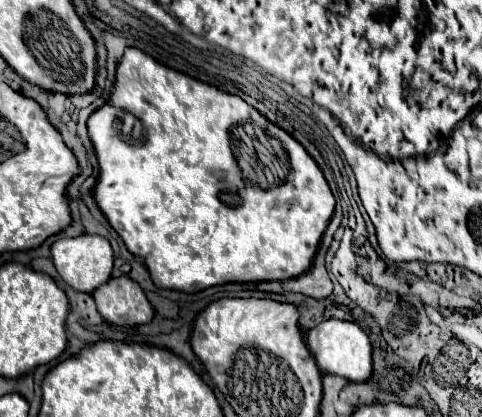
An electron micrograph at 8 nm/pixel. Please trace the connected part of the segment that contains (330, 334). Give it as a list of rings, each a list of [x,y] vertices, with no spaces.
[[[324,320],[308,332],[306,344],[324,374],[344,376],[350,382],[366,382],[372,374],[372,344],[364,330],[354,322]]]

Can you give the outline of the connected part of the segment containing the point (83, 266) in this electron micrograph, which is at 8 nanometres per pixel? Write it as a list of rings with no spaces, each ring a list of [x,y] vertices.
[[[82,234],[76,238],[62,238],[52,244],[52,260],[62,276],[62,280],[72,286],[78,292],[94,292],[100,284],[104,284],[110,274],[112,274],[112,264],[114,264],[114,252],[112,246],[106,238],[102,236],[92,236],[92,234]]]

